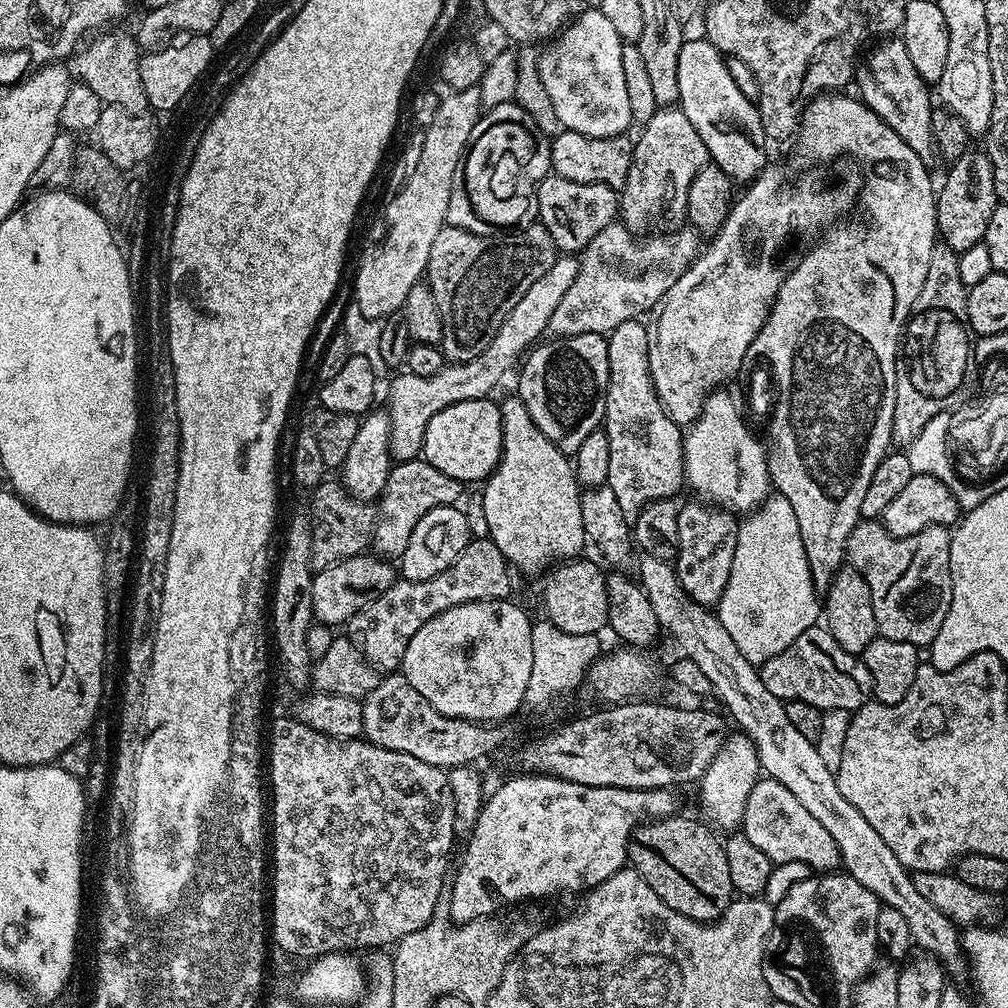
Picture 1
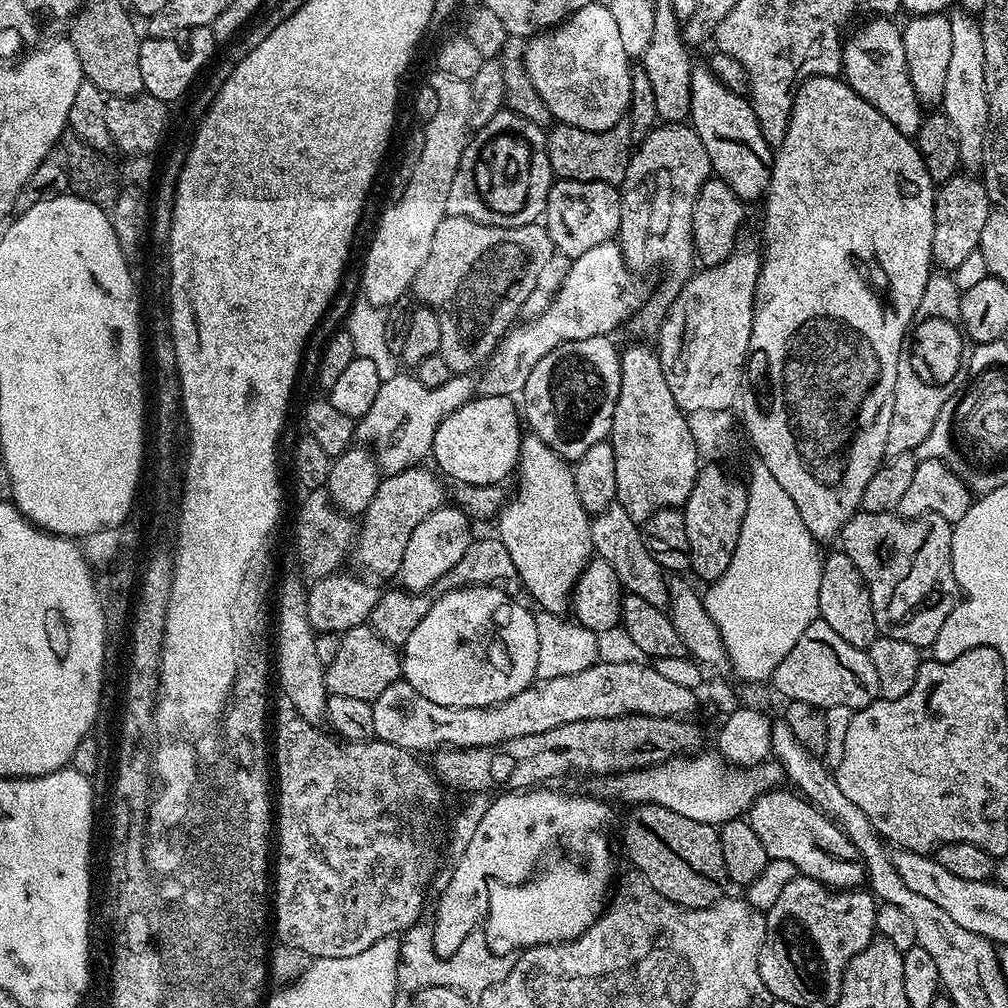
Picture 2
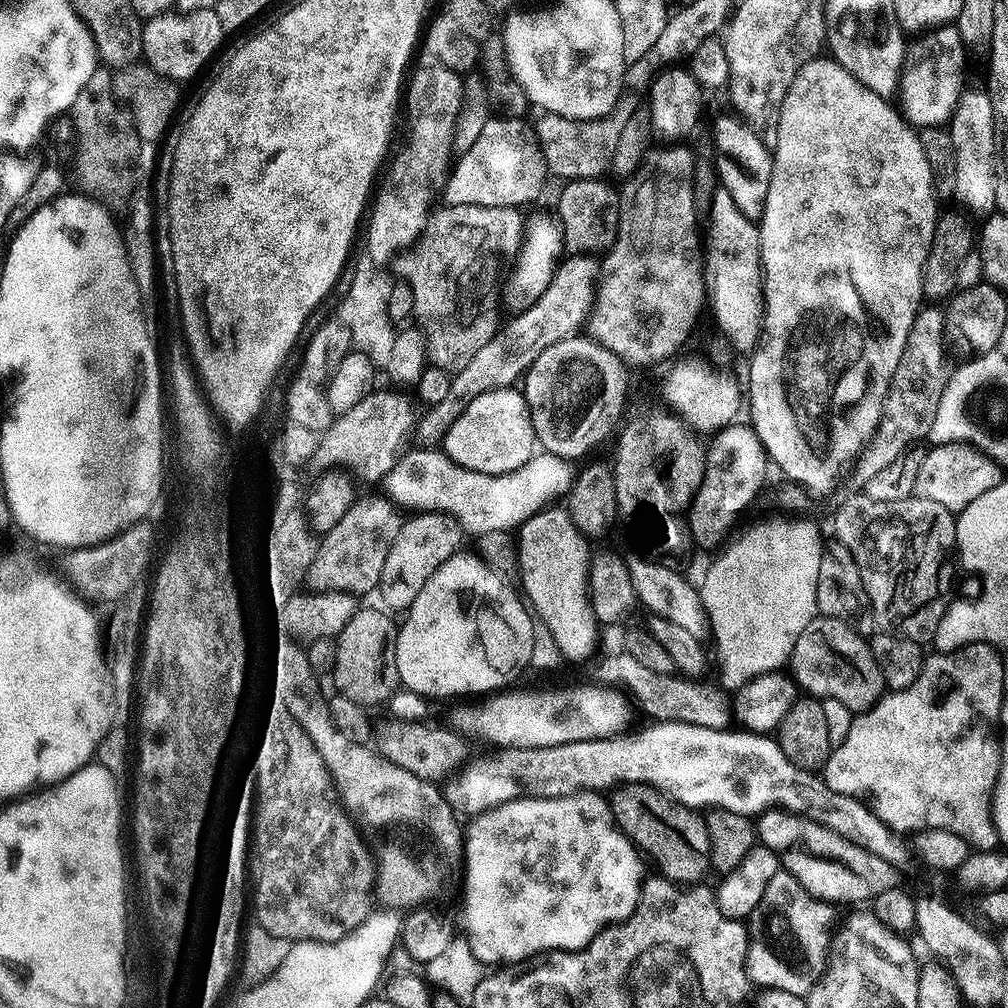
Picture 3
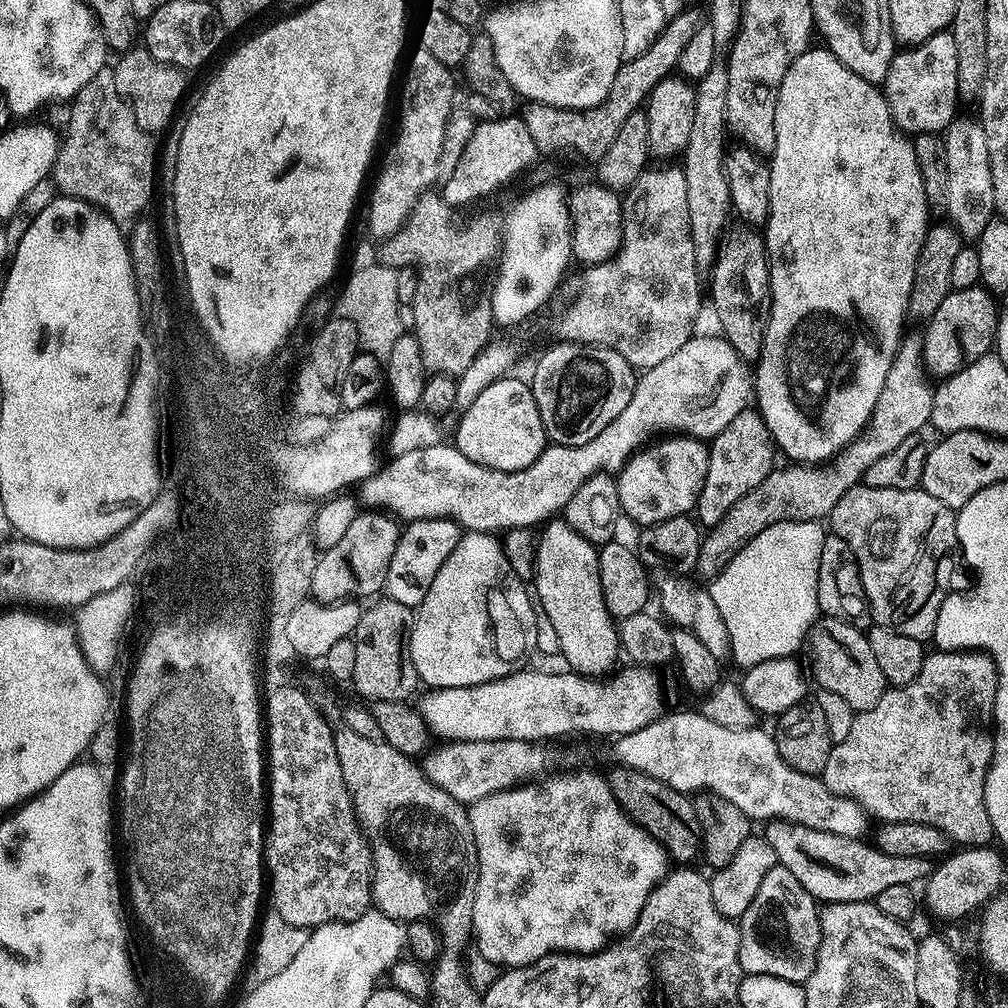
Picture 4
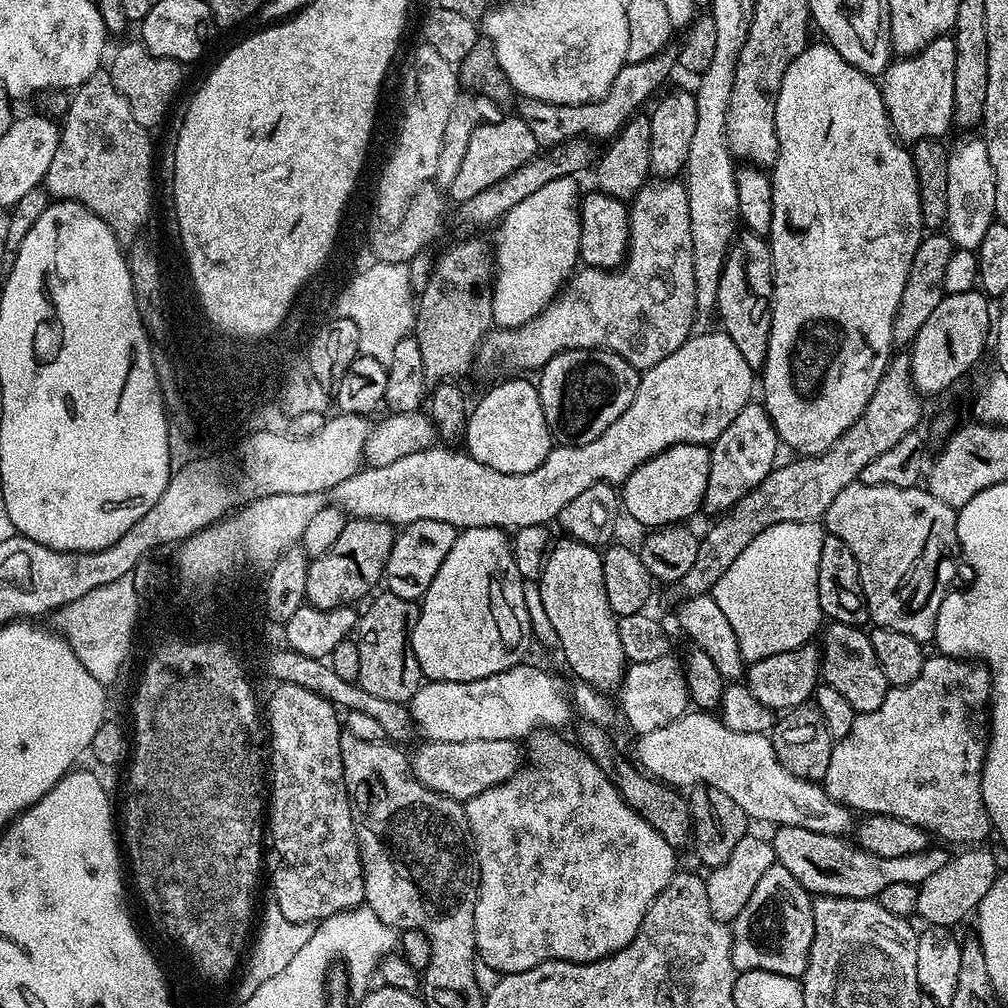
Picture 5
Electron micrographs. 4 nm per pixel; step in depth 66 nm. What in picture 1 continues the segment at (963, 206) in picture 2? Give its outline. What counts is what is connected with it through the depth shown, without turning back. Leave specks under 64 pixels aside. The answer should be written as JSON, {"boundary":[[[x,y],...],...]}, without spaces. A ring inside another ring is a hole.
{"boundary":[[[969,150],[951,161],[948,173],[944,176],[944,185],[939,185],[936,197],[936,227],[943,243],[959,254],[970,250],[970,246],[981,243],[990,223],[990,214],[994,214],[998,197],[994,186],[994,170],[987,151]]]}

